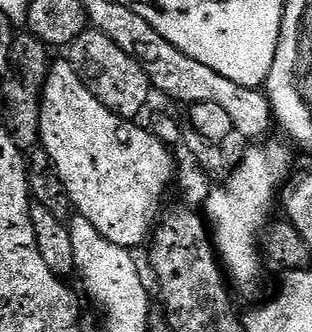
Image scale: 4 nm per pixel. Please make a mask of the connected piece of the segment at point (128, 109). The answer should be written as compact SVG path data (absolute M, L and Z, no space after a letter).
M88 29L66 48L65 58L73 65L73 73L81 77L85 89L89 89L89 93L93 93L93 97L97 97L97 101L101 101L105 109L109 109L124 121L135 121L140 118L138 115L146 109L147 102L150 101L151 95L153 96L153 88L146 67L140 65L133 57L129 57L125 49L109 41L105 33Z

